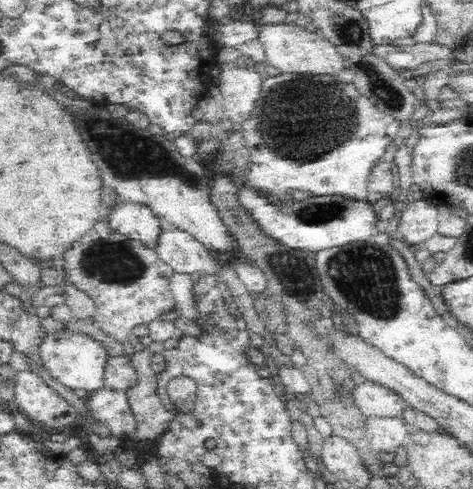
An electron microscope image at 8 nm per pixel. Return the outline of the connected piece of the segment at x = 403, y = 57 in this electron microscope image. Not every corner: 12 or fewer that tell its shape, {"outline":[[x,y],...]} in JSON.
{"outline":[[438,43],[376,45],[374,55],[396,71],[432,60],[451,60],[455,50]]}

